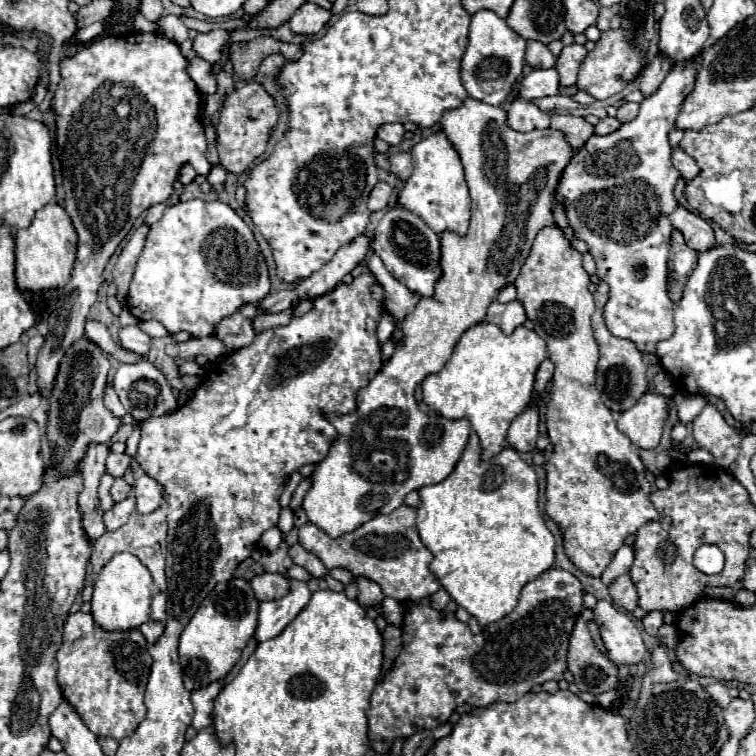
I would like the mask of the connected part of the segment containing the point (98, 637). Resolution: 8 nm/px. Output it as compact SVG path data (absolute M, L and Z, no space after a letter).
M74 612L68 616L64 624L64 642L56 658L58 658L58 684L62 688L64 700L80 714L80 718L94 736L122 740L138 728L138 724L146 716L144 690L152 664L152 658L148 654L148 642L144 640L140 630L134 628L132 632L104 632L104 628L100 628L92 620L92 614Z

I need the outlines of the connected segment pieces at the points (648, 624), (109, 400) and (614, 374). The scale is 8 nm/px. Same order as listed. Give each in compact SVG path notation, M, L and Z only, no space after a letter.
M651 611L642 619L644 629L649 635L656 636L658 634L658 628L663 624L665 613L664 611Z
M110 382L106 384L106 390L104 390L104 404L106 404L106 408L108 408L112 414L116 414L116 416L124 416L124 414L126 414L124 406L120 404L120 400L118 400L118 396L116 396L116 392L114 392L114 386L112 386Z
M600 282L598 290L594 292L594 302L596 302L596 312L592 316L592 328L594 328L594 338L600 346L600 358L598 358L598 368L596 368L596 388L602 396L602 402L612 410L612 412L624 412L632 408L638 398L648 390L648 378L646 378L646 364L642 360L640 350L636 348L634 342L616 338L608 332L604 320L602 320L602 308L608 300L608 284Z

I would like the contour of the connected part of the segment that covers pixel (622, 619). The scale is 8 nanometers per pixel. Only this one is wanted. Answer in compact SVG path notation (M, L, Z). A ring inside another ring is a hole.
M600 600L596 604L594 622L600 626L608 656L616 664L638 664L646 656L648 650L636 624L624 612L618 612L612 602Z

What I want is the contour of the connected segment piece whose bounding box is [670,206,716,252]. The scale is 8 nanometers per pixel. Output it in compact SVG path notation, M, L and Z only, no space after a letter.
M678 206L670 214L670 220L672 220L674 228L678 228L682 232L686 244L690 248L694 248L696 252L706 252L706 250L716 246L714 232L712 232L710 224L702 216L688 212L684 206Z

